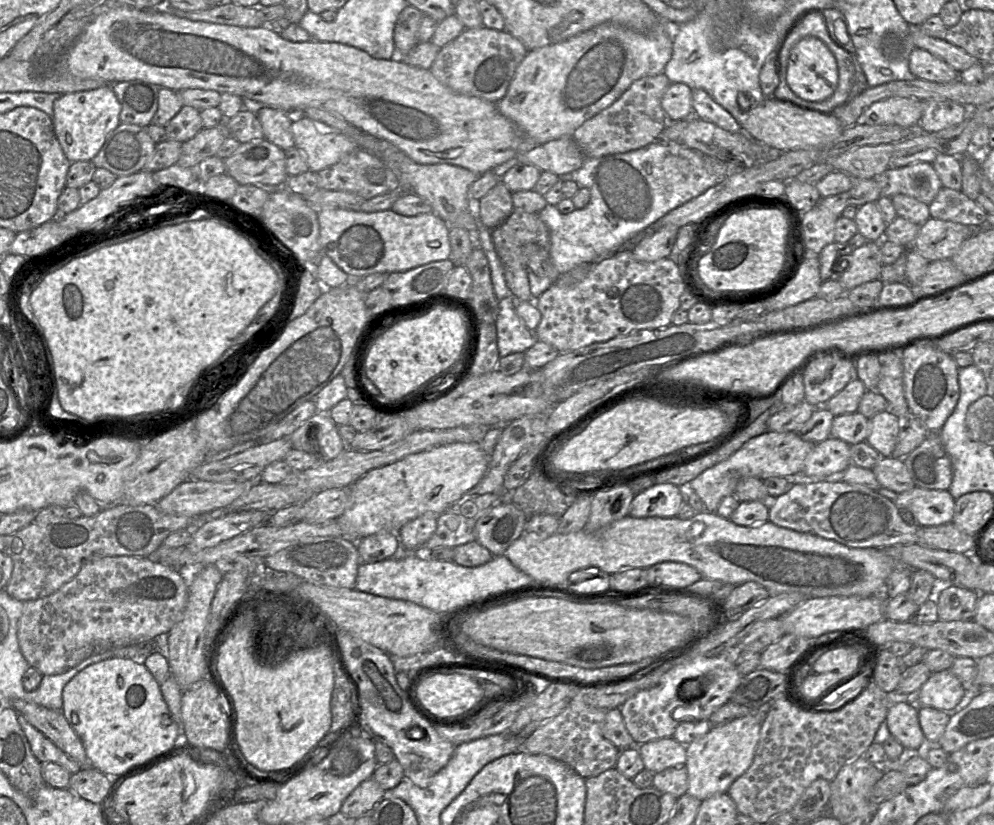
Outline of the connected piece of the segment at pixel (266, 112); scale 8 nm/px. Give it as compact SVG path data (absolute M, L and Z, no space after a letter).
M264 106L257 113L263 128L264 138L282 150L295 147L291 129L293 116L295 115L298 115L298 113L285 112L277 108Z

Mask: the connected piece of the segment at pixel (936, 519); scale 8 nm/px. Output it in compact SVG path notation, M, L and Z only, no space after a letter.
M913 489L899 493L895 504L899 509L907 509L920 527L937 526L952 522L956 499L948 490Z

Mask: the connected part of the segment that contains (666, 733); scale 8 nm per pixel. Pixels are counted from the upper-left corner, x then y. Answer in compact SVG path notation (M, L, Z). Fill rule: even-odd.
M697 656L681 661L656 686L637 692L620 706L625 727L635 745L671 738L682 722L708 720L717 708L730 701L744 677L726 657Z

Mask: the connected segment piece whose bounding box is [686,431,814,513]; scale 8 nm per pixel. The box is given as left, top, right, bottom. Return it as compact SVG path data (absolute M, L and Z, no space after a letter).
M766 431L748 440L724 461L702 472L686 488L693 489L704 502L707 511L715 513L721 500L732 495L736 485L743 478L757 477L764 480L780 476L792 480L792 484L795 483L802 475L804 461L813 446L813 443L803 440L796 432Z

